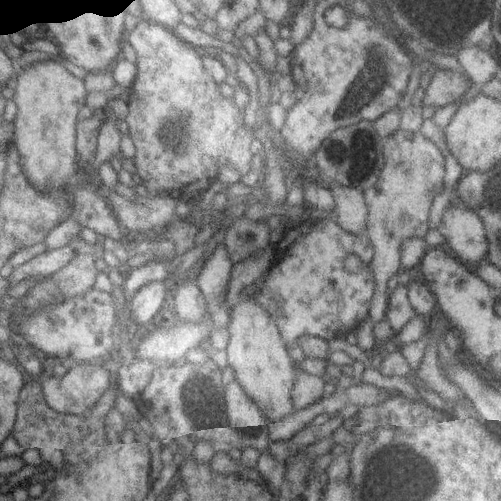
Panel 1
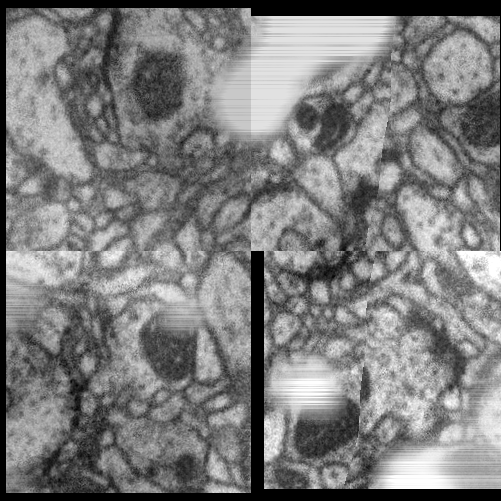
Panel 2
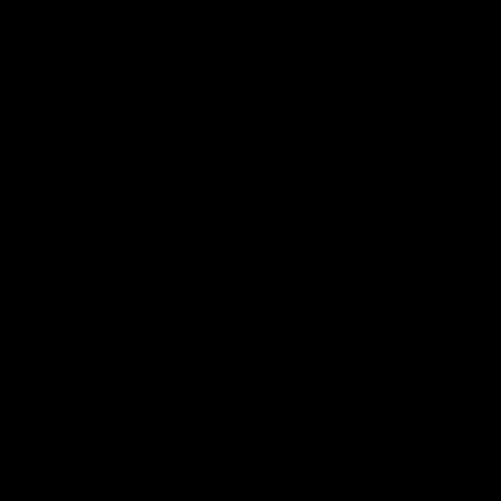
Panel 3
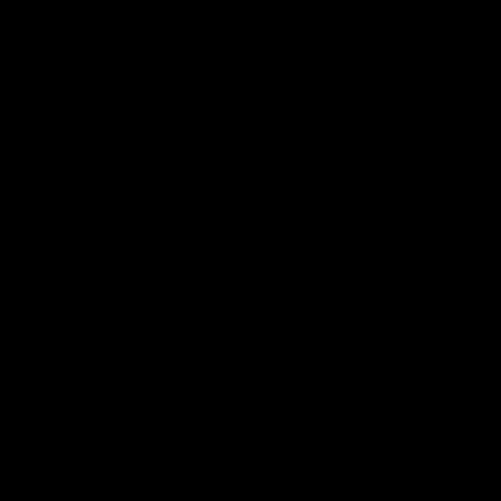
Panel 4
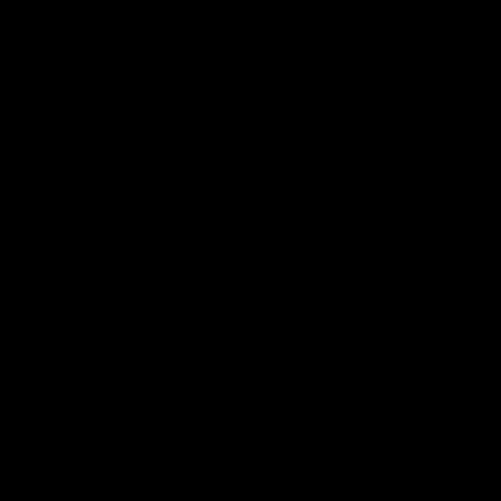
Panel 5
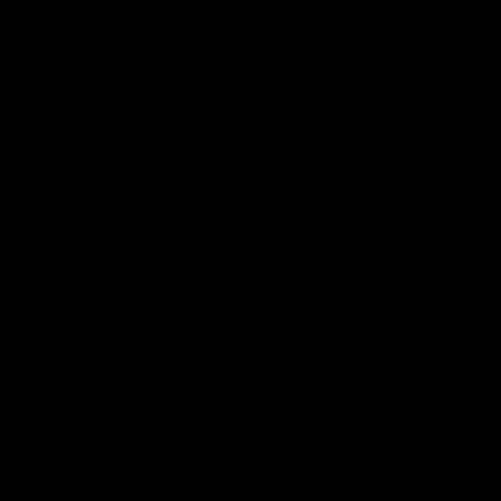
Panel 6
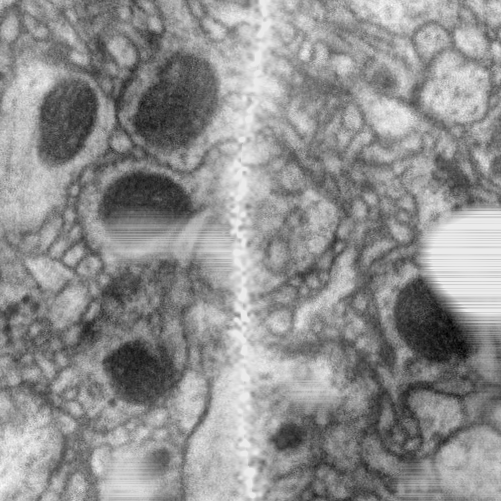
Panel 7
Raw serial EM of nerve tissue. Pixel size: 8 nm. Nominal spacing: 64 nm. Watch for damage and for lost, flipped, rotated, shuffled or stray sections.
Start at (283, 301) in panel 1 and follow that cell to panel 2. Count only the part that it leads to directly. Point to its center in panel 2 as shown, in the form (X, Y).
(278, 209)

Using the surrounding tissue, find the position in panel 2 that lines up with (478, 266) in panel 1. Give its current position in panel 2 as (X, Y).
(453, 198)

